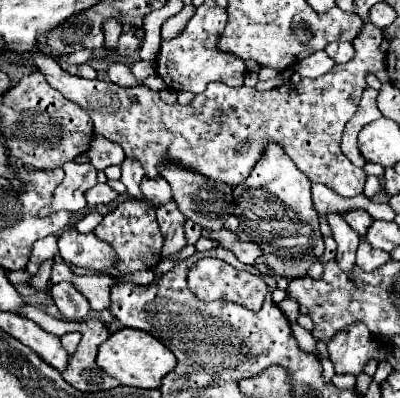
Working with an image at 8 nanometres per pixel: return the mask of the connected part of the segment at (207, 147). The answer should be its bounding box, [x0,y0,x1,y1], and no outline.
[32,23,384,197]

